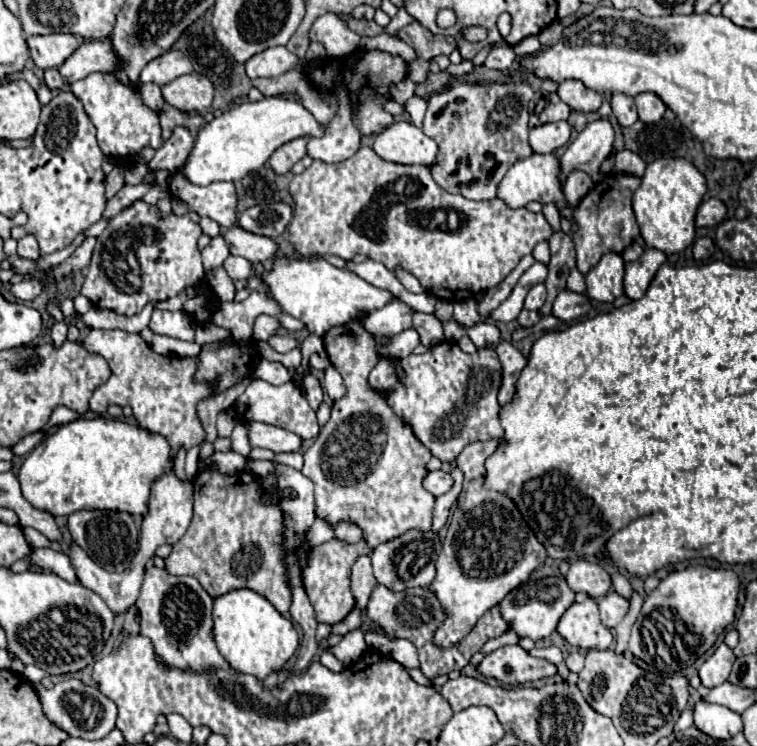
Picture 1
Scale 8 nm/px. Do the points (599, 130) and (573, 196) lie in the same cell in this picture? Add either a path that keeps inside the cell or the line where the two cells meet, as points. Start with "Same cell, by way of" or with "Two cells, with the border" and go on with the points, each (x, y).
Two cells, with the border (564, 182), (567, 179), (569, 170), (575, 167), (589, 173), (595, 184)

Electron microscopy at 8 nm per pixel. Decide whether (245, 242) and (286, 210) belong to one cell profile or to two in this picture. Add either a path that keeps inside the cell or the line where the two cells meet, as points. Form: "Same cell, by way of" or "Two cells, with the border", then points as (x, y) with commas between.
Two cells, with the border (237, 224), (250, 233), (263, 235), (275, 240)

